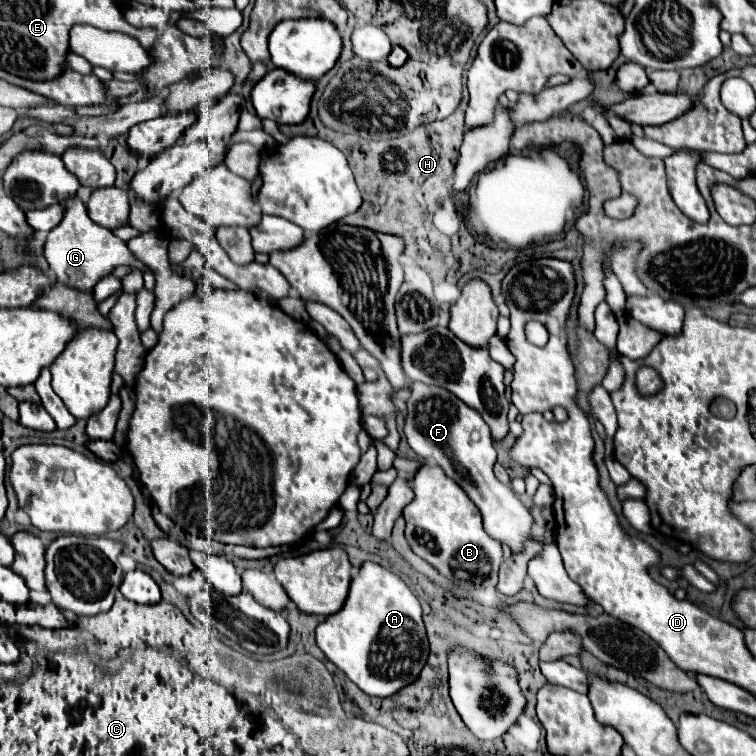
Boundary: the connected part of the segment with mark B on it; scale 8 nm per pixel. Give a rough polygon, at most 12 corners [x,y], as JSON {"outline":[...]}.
{"outline":[[439,466],[407,480],[411,550],[463,590],[495,586],[501,544]]}

